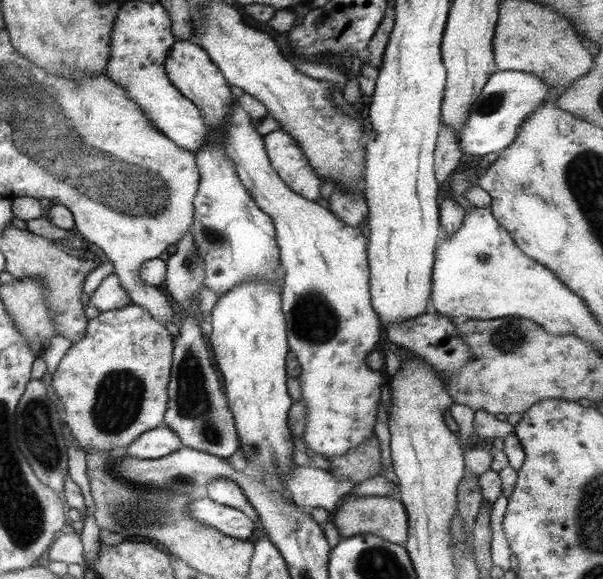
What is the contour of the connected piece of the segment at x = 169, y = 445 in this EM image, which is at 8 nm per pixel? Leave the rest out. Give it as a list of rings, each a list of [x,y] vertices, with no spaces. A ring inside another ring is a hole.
[[[165,424],[148,430],[139,435],[128,447],[124,448],[125,454],[135,458],[155,460],[166,457],[168,454],[179,450],[182,442]]]

